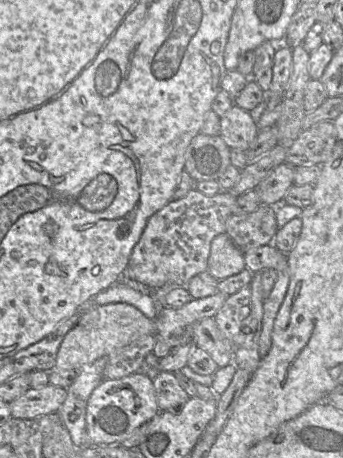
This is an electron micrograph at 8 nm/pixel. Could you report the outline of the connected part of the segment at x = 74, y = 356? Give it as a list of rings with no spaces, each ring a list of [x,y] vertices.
[[[109,303],[92,307],[83,313],[63,338],[56,356],[55,368],[78,370],[83,365],[109,356],[142,336],[156,334],[155,321],[128,303]]]

